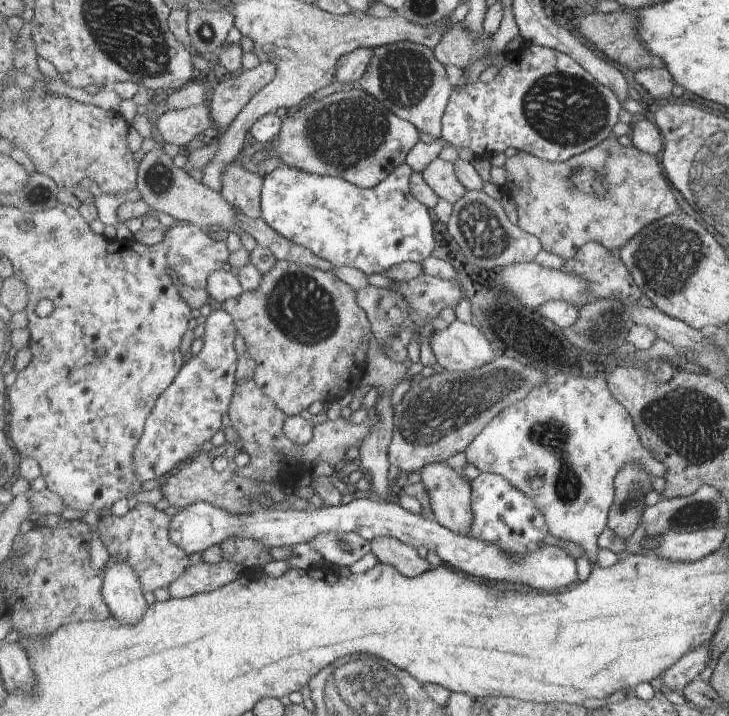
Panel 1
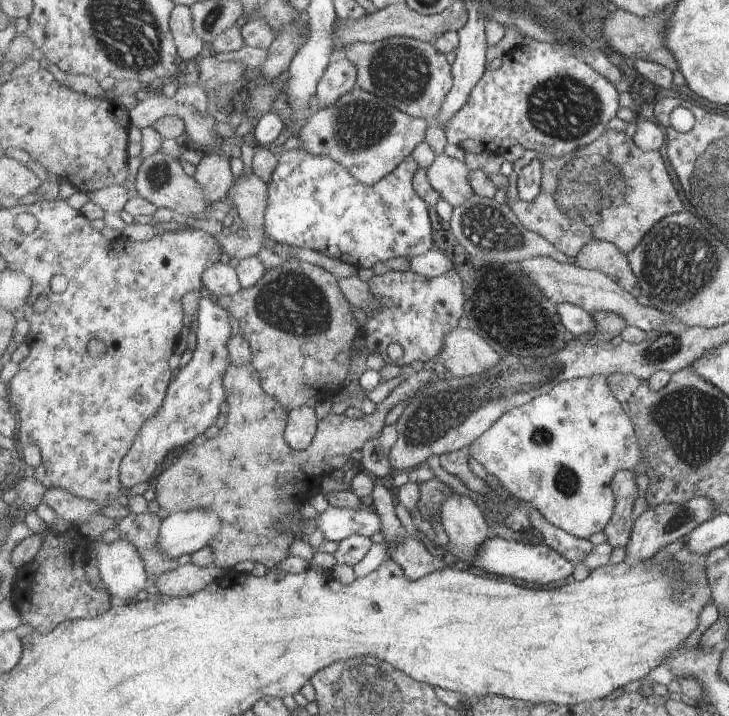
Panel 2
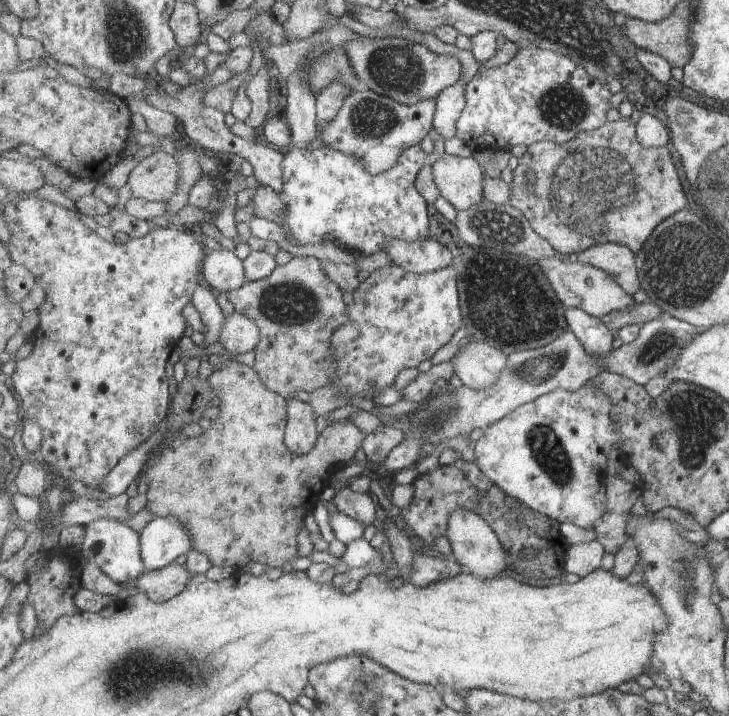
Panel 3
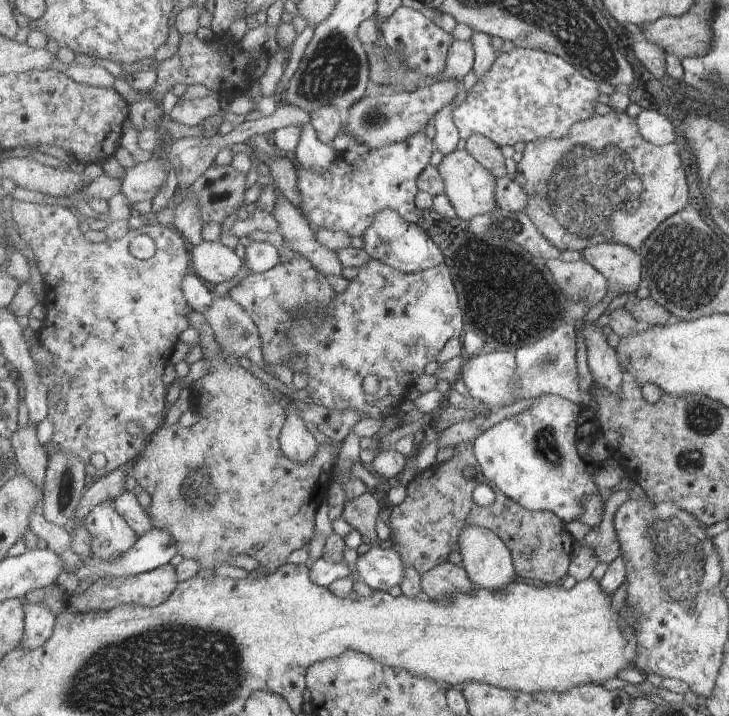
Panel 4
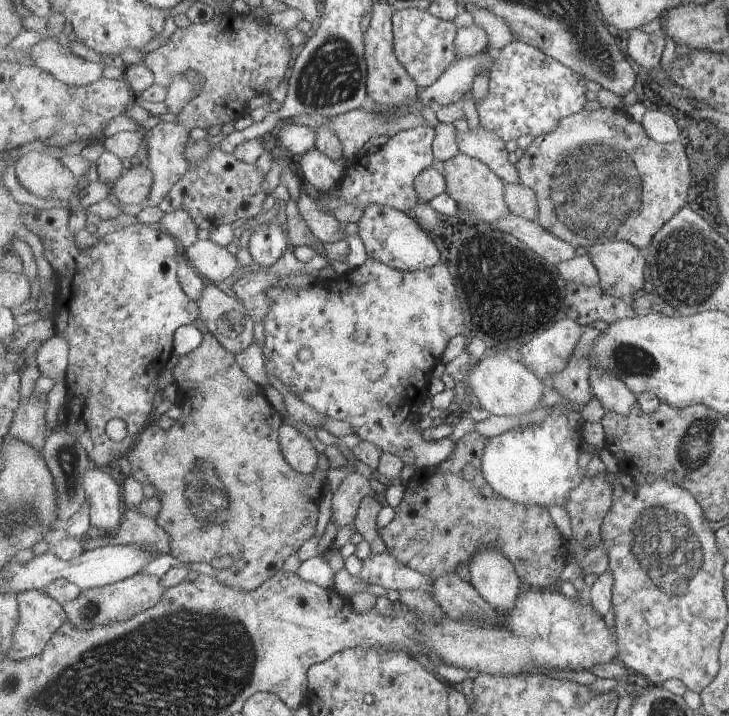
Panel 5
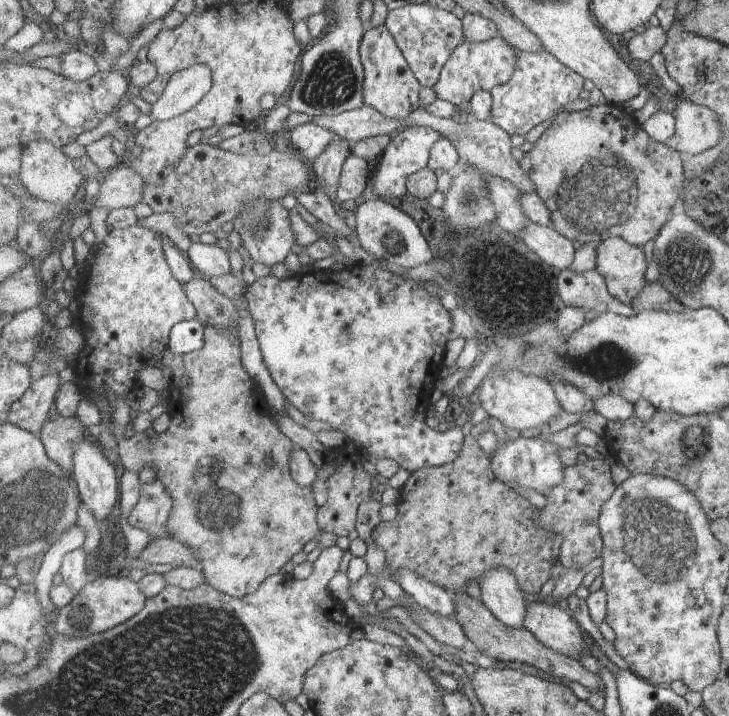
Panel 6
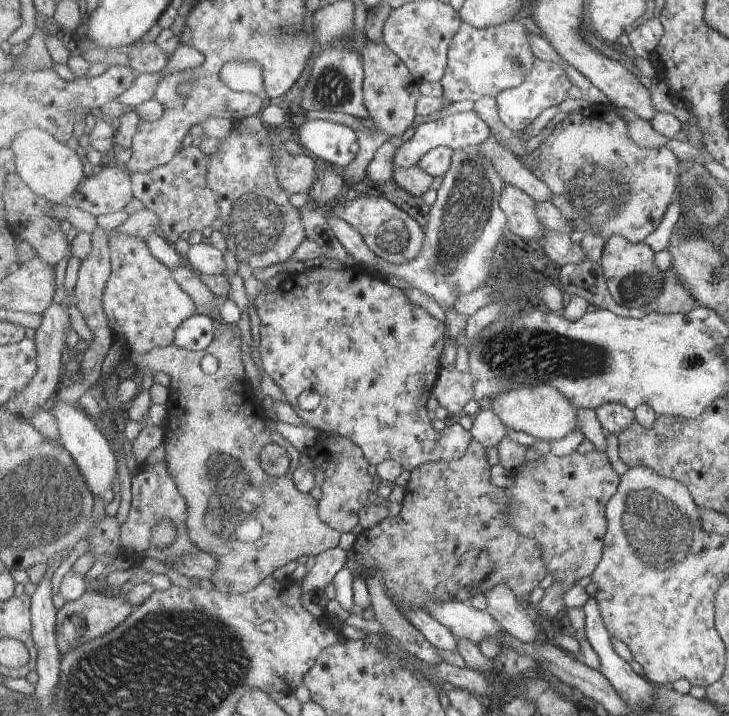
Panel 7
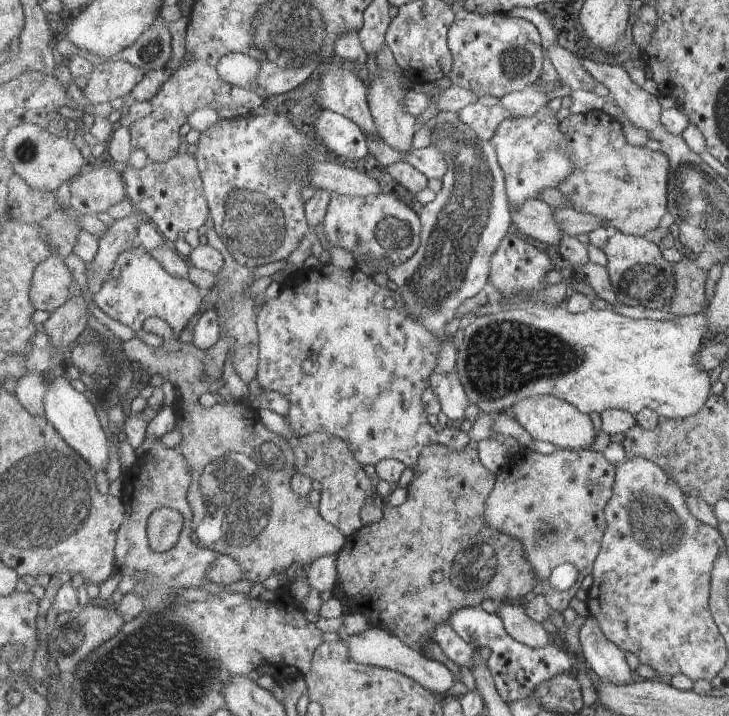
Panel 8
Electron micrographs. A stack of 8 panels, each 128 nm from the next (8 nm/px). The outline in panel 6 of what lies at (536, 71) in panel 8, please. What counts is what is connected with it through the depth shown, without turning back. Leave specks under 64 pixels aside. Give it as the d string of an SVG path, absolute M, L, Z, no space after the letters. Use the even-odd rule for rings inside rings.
M497 34L487 41L463 42L453 53L443 68L439 82L434 88L438 99L451 102L456 108L458 104L471 102L482 91L492 93L495 88L508 84L518 68L519 50Z

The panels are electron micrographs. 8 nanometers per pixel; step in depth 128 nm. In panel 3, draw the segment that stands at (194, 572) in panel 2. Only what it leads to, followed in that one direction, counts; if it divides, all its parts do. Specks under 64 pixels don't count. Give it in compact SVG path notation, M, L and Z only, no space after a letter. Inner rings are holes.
M171 563L162 569L147 571L135 583L133 592L147 592L153 601L165 602L181 592L185 592L192 574L185 564Z

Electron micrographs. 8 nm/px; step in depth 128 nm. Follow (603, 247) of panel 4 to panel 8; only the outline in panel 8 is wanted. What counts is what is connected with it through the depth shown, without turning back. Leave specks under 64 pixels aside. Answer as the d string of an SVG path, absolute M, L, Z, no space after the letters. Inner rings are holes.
M616 230L603 252L607 256L608 272L620 301L631 306L666 310L677 293L676 264L667 262L655 242Z

